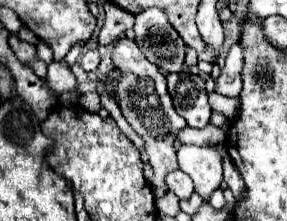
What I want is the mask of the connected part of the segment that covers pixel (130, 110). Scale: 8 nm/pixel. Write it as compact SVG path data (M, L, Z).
M119 38L115 42L115 46L113 46L111 60L113 60L113 68L119 72L117 80L113 82L113 92L117 96L117 102L119 102L119 108L121 108L123 116L127 118L127 122L133 126L133 130L147 144L149 162L151 162L151 166L155 170L155 176L153 176L153 182L151 184L153 184L155 198L159 198L167 190L165 180L163 180L165 174L179 168L177 154L173 150L173 142L175 142L177 132L183 126L187 126L187 122L173 108L171 96L167 92L167 80L165 80L165 76L159 72L159 68L155 64L151 64L143 56L143 52L137 48L135 40Z

